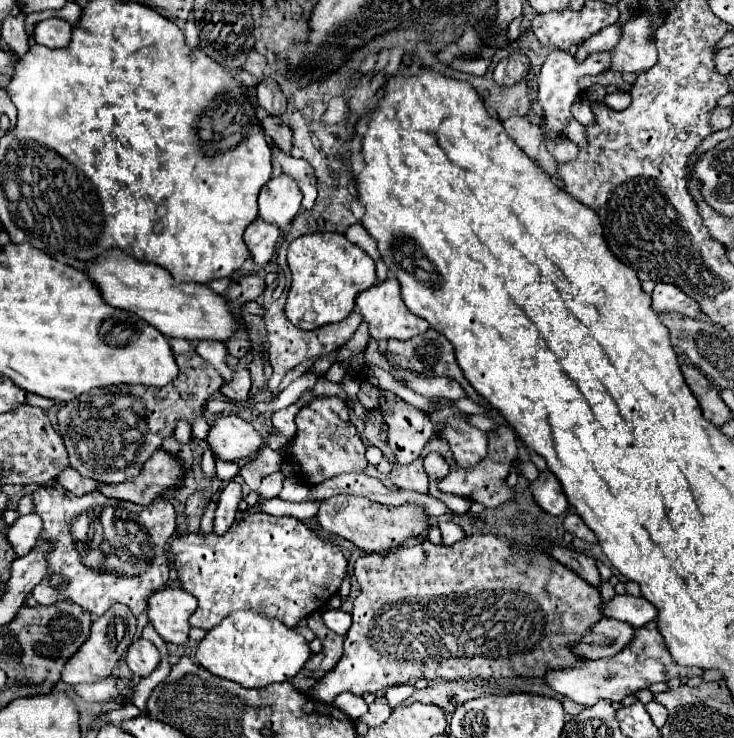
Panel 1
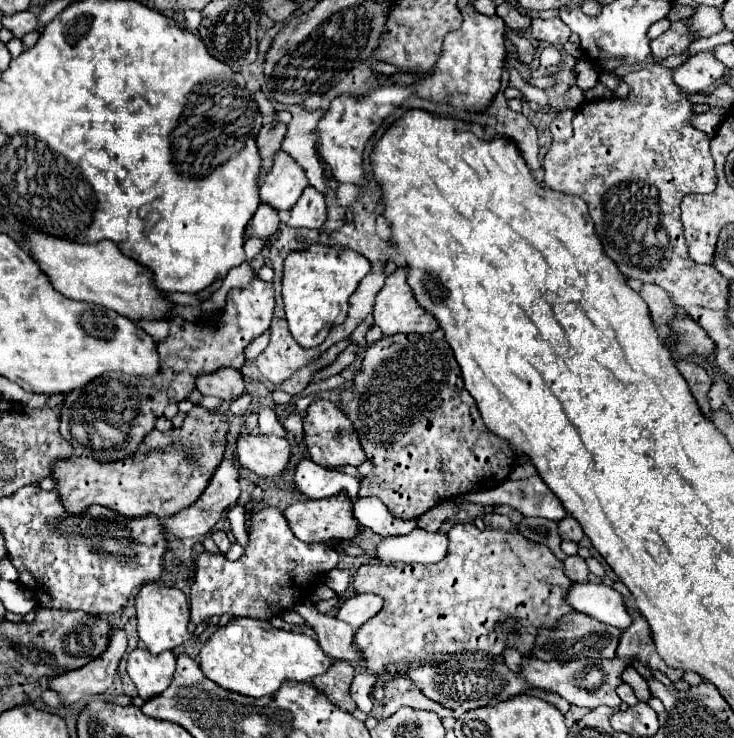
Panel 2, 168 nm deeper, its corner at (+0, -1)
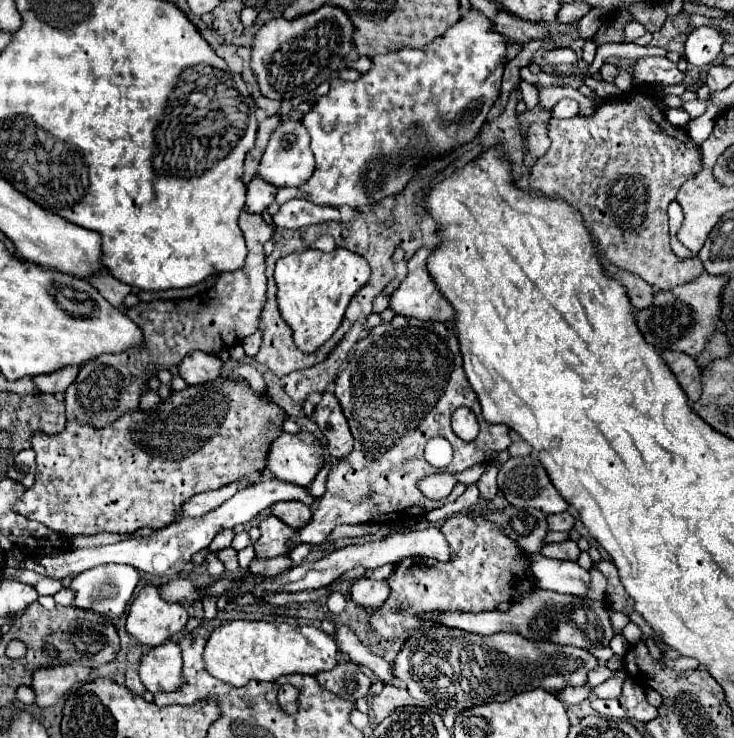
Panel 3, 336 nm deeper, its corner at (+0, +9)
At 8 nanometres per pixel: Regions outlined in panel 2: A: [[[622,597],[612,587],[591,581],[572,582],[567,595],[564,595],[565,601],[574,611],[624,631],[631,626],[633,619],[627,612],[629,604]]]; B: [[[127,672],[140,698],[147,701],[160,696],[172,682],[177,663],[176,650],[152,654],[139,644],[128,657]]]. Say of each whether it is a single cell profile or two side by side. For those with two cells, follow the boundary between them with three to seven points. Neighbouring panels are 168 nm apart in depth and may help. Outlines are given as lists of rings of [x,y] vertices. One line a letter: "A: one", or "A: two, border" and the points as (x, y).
A: one
B: one

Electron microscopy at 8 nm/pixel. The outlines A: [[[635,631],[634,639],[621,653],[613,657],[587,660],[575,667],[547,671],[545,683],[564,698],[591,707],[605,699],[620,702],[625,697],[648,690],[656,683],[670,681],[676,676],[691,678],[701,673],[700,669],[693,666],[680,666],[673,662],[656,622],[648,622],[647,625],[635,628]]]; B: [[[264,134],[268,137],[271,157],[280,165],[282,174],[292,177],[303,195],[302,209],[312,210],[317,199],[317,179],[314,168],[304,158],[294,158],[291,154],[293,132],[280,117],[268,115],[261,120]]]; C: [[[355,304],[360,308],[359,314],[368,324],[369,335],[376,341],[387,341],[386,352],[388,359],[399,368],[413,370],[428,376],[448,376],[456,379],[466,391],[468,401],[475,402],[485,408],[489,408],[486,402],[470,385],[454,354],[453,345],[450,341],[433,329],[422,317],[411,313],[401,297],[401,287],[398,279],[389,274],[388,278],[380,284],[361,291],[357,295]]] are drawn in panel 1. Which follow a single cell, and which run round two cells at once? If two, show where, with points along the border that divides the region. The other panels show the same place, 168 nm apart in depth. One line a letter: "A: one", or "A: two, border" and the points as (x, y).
A: one
B: two, border (268, 139), (279, 146), (290, 154)
C: two, border (431, 326), (424, 332), (409, 338), (390, 338), (387, 341)

